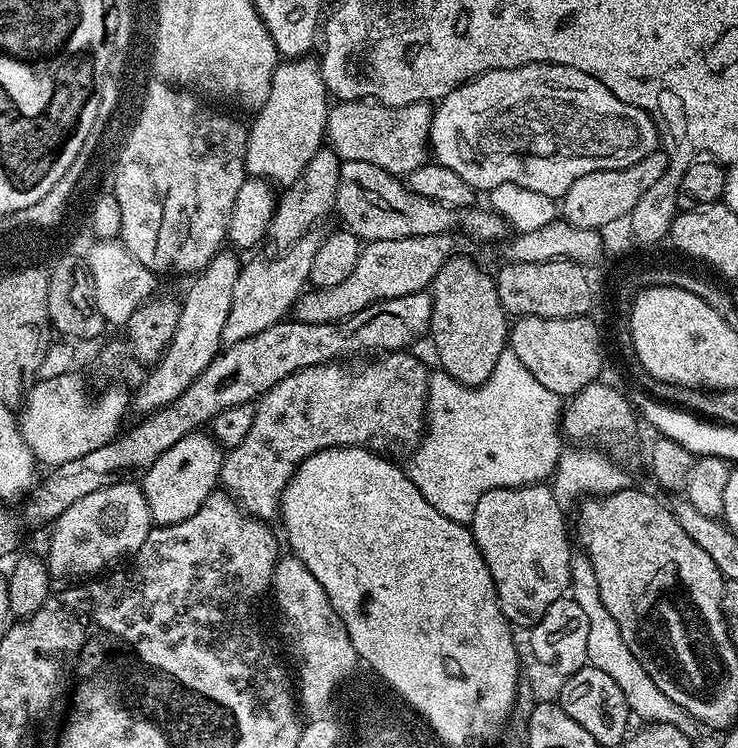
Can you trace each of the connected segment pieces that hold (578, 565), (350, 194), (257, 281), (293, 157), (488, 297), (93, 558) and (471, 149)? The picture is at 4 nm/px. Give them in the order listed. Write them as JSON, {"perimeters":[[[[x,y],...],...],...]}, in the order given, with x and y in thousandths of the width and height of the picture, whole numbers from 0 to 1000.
{"perimeters":[[[[790,741],[775,745],[772,795],[783,805],[783,810],[789,810],[794,826],[799,826],[799,849],[794,864],[797,888],[816,896],[820,901],[827,901],[827,906],[832,906],[832,912],[843,917],[843,928],[848,928],[855,956],[869,957],[873,965],[911,968],[915,973],[931,975],[935,968],[932,952],[924,949],[924,944],[908,939],[908,933],[902,933],[902,928],[897,928],[897,922],[886,917],[886,906],[881,906],[881,901],[870,896],[870,885],[864,885],[864,880],[854,874],[854,864],[848,864],[832,826],[827,826],[827,816],[821,816],[821,810],[813,803],[810,773],[805,773],[805,757],[799,757],[797,745]]],[[[467,214],[461,221],[458,254],[455,255],[454,287],[466,293],[465,303],[478,310],[491,324],[507,321],[538,321],[557,316],[599,316],[611,311],[611,305],[623,303],[640,321],[652,321],[656,326],[667,326],[671,321],[683,324],[690,320],[691,306],[686,295],[660,275],[637,278],[606,278],[583,265],[572,265],[572,259],[561,259],[553,253],[551,245],[543,237],[530,235],[518,222],[507,222],[507,217],[480,217]]],[[[419,313],[402,321],[389,334],[381,336],[379,342],[374,342],[370,348],[341,348],[329,354],[322,366],[322,377],[317,377],[317,404],[312,409],[312,420],[306,424],[306,436],[304,437],[304,455],[318,457],[321,455],[337,455],[344,449],[360,441],[367,433],[377,433],[381,428],[392,421],[401,402],[407,398],[407,392],[413,389],[415,381],[419,378],[417,368],[420,366],[420,356],[425,350],[425,340],[431,340],[431,329],[435,317],[428,313]]],[[[390,78],[375,84],[371,104],[366,110],[366,131],[346,151],[347,162],[336,171],[336,194],[331,222],[335,234],[363,242],[370,249],[389,249],[400,243],[415,227],[415,217],[440,191],[444,168],[447,124],[434,98],[434,87],[427,79]]],[[[618,340],[585,373],[583,394],[583,451],[592,464],[595,491],[621,512],[638,516],[659,512],[676,476],[686,469],[691,443],[691,424],[675,398],[671,373],[650,364],[642,349]]],[[[169,644],[154,650],[144,650],[138,655],[127,655],[127,660],[117,660],[117,666],[106,666],[106,671],[100,671],[100,676],[91,679],[69,702],[70,739],[62,743],[65,763],[76,773],[79,770],[129,771],[131,767],[150,761],[153,758],[150,754],[156,749],[164,747],[163,750],[167,750],[183,741],[192,730],[192,725],[198,725],[206,705],[209,702],[203,687],[203,676],[198,671],[194,651],[188,646]]],[[[709,86],[705,91],[664,94],[659,99],[644,102],[641,107],[633,107],[626,115],[604,126],[600,134],[589,140],[580,190],[589,218],[621,233],[621,238],[626,238],[626,243],[631,243],[642,254],[660,254],[694,243],[696,249],[710,249],[713,254],[729,254],[729,259],[759,265],[767,254],[772,254],[772,243],[778,243],[778,238],[789,238],[789,233],[805,233],[805,227],[843,227],[848,222],[859,222],[859,217],[870,217],[870,211],[890,202],[894,180],[883,154],[854,136],[843,136],[843,131],[832,131],[832,126],[827,126],[827,120],[821,120],[821,115],[816,115],[810,104],[760,86]]]]}

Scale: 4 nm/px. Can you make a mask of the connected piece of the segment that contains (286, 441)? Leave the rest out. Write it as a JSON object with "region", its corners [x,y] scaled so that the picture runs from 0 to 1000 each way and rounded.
{"region":[[[553,468],[528,471],[505,481],[509,481],[505,487],[499,487],[495,492],[485,493],[484,497],[470,497],[469,493],[461,492],[466,489],[455,484],[432,487],[415,495],[404,495],[398,500],[382,505],[382,511],[377,511],[364,524],[351,531],[346,536],[347,552],[344,553],[344,564],[339,570],[339,580],[333,580],[333,586],[328,586],[328,591],[322,591],[322,596],[308,600],[304,622],[298,624],[297,646],[301,648],[302,656],[308,658],[332,684],[346,690],[348,695],[369,698],[369,694],[371,697],[375,694],[379,682],[379,663],[385,659],[386,650],[394,644],[402,623],[415,612],[420,612],[427,604],[435,604],[443,599],[470,599],[473,596],[501,599],[505,604],[516,607],[530,606],[530,599],[562,600],[576,580],[576,551],[579,548],[580,508],[583,501],[581,488],[573,487],[566,479],[558,476],[557,469]]]}

